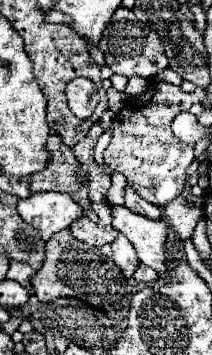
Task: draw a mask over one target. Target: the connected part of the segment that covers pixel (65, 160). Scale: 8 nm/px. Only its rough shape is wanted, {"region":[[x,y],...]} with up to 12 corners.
{"region":[[61,136],[47,140],[49,164],[31,192],[65,192],[91,212],[87,172]]}

